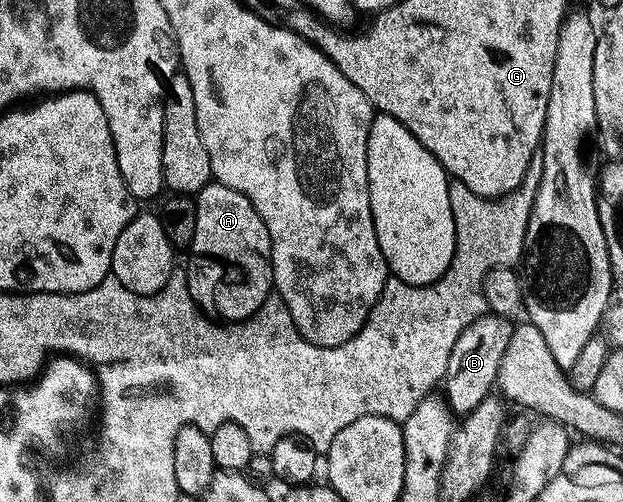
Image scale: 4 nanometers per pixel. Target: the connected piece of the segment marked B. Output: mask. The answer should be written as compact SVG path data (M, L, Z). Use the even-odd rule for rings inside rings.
M487 316L472 323L464 336L456 340L456 348L452 348L452 360L448 360L444 383L444 398L455 415L470 414L495 393L500 364L504 364L504 356L512 344L515 329L515 323L509 318Z

